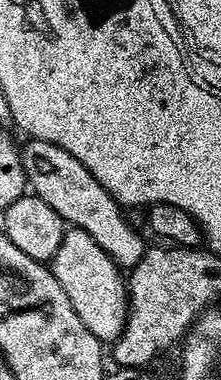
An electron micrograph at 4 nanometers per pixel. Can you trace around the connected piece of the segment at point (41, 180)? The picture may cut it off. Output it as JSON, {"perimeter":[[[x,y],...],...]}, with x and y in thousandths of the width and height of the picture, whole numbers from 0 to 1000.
{"perimeter":[[[167,363],[113,376],[90,400],[90,418],[127,466],[140,508],[208,526],[208,537],[226,537],[226,547],[244,547],[244,558],[262,558],[262,568],[281,568],[281,579],[312,597],[407,611],[443,653],[480,661],[529,700],[620,700],[652,671],[661,639],[647,621],[579,587],[579,574],[561,566],[566,545],[529,532],[520,516],[480,495],[462,495],[462,484],[425,474],[416,455],[362,424],[335,421],[317,400],[299,400],[299,389],[262,389],[262,379],[208,379]]]}

